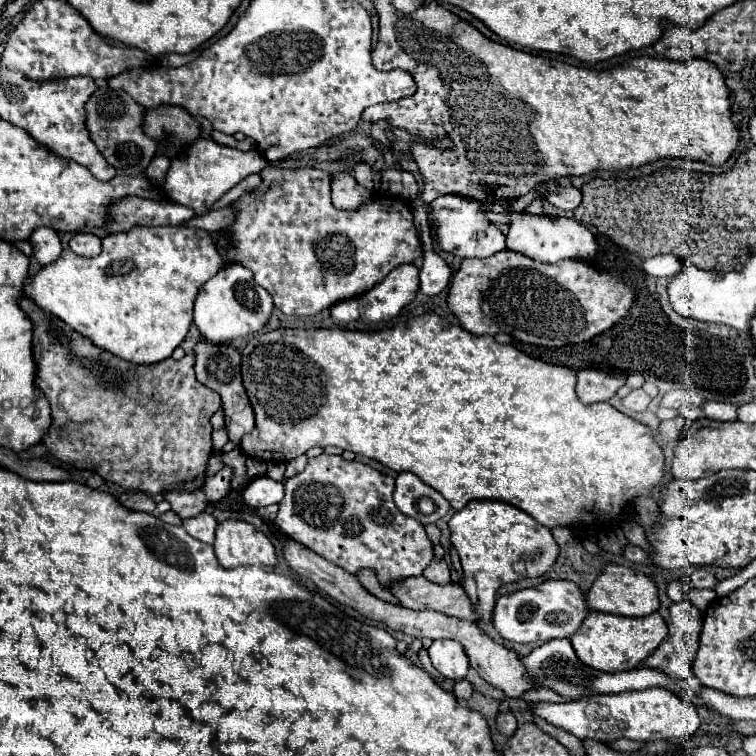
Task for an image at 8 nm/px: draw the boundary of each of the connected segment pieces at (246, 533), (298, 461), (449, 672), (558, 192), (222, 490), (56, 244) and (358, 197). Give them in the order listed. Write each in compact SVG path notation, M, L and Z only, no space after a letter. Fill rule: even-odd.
M228 519L218 523L216 541L214 547L218 545L218 561L226 569L236 569L242 565L276 565L272 541L246 521Z
M300 455L300 457L292 459L292 461L288 461L288 463L286 463L286 473L284 473L284 477L288 479L288 477L294 477L296 473L304 471L306 463L308 463L308 457L306 457L306 455Z
M438 639L428 649L432 665L444 675L454 681L464 679L468 673L468 655L462 647L462 643L452 639Z
M550 187L546 199L564 211L574 211L582 203L582 193L576 187Z
M222 467L214 477L208 477L206 487L204 487L206 497L210 501L222 499L230 491L230 479L232 479L232 469L230 467Z
M40 227L30 235L30 245L34 249L34 257L40 261L40 265L48 265L52 261L56 261L62 253L62 245L60 245L60 237L56 231L52 231L50 227Z
M350 171L332 173L332 205L336 209L358 209L374 193L364 189Z

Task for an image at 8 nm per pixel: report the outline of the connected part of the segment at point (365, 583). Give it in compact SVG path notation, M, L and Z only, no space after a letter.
M363 569L359 571L356 578L362 583L362 586L376 597L392 603L399 604L399 601L386 589L382 589L378 582L375 573L370 569Z

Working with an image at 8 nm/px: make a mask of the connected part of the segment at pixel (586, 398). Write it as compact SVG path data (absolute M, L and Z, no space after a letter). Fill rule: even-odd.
M584 369L578 373L576 393L582 403L600 403L614 397L622 385L624 385L622 377L610 377L602 371Z

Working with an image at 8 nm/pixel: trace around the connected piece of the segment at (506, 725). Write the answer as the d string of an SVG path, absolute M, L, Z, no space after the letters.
M498 711L498 715L496 715L496 729L498 729L502 735L510 737L510 735L516 731L516 727L518 727L518 721L516 721L514 713L510 713L510 711L500 713L500 711Z

